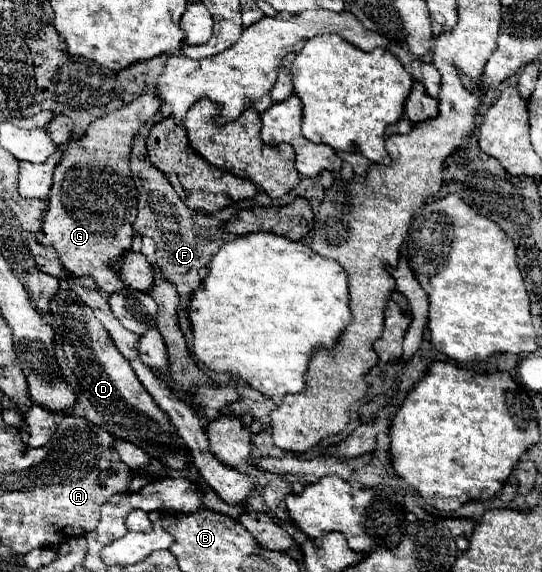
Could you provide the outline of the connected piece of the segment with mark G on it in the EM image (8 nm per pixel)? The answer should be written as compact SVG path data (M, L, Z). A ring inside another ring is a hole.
M147 87L133 103L91 123L85 135L73 141L63 153L53 173L51 203L43 231L49 243L59 251L67 271L73 275L91 275L105 293L123 289L123 283L109 263L131 249L133 221L137 217L137 191L133 179L129 179L131 143L141 125L149 123L159 109L161 105L159 97L155 97L155 87Z

